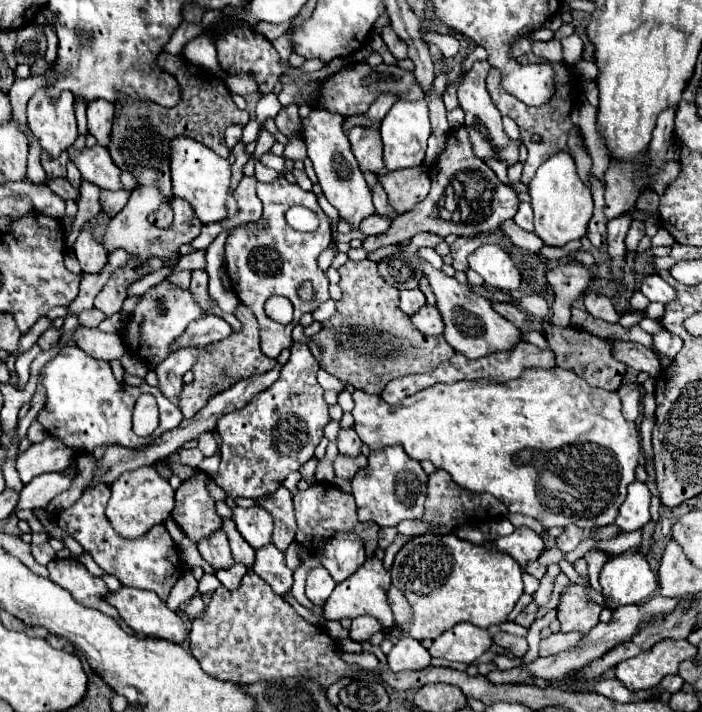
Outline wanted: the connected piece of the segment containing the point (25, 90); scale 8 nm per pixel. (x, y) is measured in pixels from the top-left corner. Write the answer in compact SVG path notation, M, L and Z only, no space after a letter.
M48 70L46 74L42 76L30 76L30 78L24 78L24 80L16 80L10 88L10 102L12 102L12 110L14 110L14 116L18 120L18 126L20 130L24 132L24 124L26 124L26 102L28 98L36 92L36 88L48 84L48 82L54 82L58 76L54 70Z

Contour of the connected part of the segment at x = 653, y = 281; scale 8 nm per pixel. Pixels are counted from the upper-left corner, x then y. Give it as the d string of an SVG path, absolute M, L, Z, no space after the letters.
M658 274L642 278L640 292L650 300L650 302L660 302L660 304L670 304L676 300L676 288L672 288L668 282L664 282Z

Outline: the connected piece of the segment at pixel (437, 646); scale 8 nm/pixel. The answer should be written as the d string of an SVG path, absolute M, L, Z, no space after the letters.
M460 622L454 628L440 634L432 642L428 652L430 652L432 658L444 658L444 660L450 660L450 662L472 664L490 646L492 646L492 636L490 636L488 630L474 628L468 622Z

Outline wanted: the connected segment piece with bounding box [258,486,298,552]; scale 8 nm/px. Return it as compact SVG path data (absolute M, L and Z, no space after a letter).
M278 486L276 492L268 494L264 502L260 502L258 506L266 508L270 512L270 516L274 518L274 534L272 534L272 542L276 544L276 548L280 548L282 552L294 542L298 524L294 518L294 504L292 504L292 492L286 490L284 486Z

